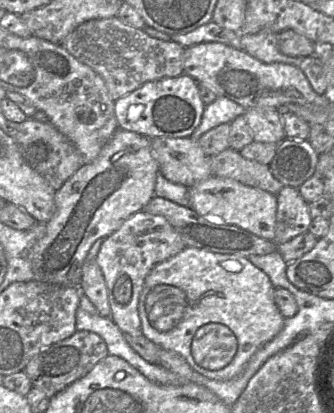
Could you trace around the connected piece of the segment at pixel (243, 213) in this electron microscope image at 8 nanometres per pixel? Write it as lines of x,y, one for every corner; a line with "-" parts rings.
211,176
189,187
189,206
198,214
217,224
230,224
245,229
258,237
275,237
277,196
265,190
220,176

